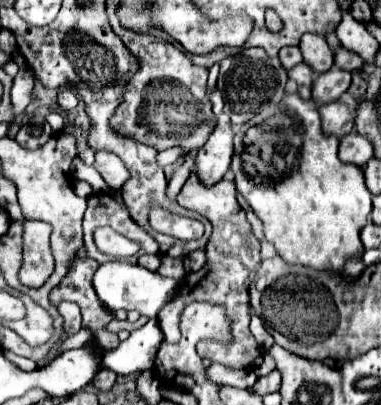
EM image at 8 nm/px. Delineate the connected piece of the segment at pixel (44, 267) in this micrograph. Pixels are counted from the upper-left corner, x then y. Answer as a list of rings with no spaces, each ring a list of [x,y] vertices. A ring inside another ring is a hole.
[[[23,222],[25,246],[19,278],[25,286],[41,286],[53,272],[53,256],[49,248],[51,228],[45,222]]]

